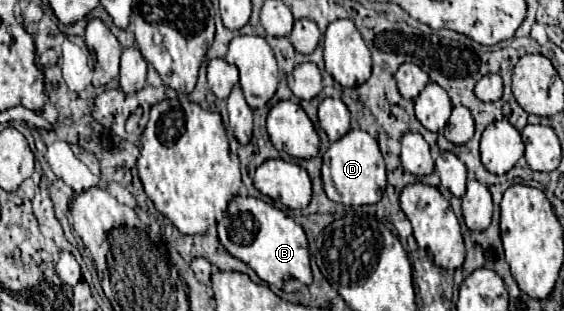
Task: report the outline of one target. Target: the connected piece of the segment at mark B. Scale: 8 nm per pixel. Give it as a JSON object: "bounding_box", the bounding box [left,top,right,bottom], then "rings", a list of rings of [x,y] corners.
{"bounding_box":[217,196,313,292],"rings":[[[235,196],[223,220],[217,226],[221,244],[247,266],[251,266],[257,276],[269,286],[277,286],[285,292],[297,292],[313,282],[309,266],[309,244],[303,228],[289,218],[283,210],[265,204],[259,198]]]}

